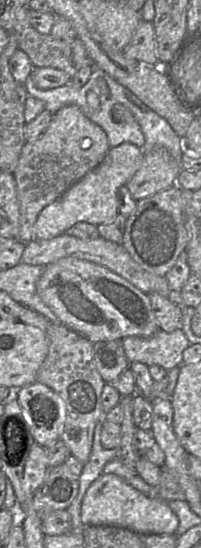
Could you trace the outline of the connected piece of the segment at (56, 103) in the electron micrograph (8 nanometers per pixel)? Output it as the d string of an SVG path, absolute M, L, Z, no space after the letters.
M94 74L82 87L75 87L70 81L57 88L42 90L36 87L30 75L23 86L26 89L28 96L32 96L44 102L45 110L52 114L58 112L58 109L64 104L70 101L78 101L82 104L85 115L89 116L89 112L92 111L87 104L87 96L90 92L100 96L98 87L99 80L103 80L107 85L107 79L104 76Z

